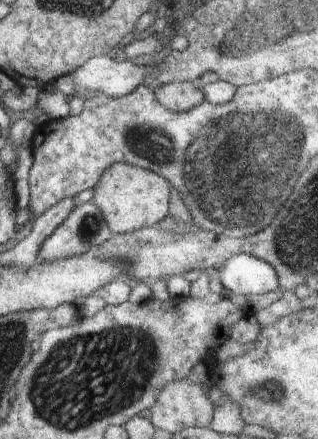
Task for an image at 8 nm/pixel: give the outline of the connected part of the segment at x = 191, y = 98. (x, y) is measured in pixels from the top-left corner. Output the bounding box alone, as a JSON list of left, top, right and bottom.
[154,81,205,112]

